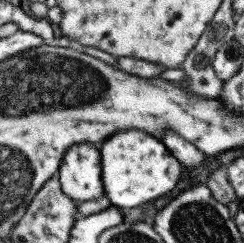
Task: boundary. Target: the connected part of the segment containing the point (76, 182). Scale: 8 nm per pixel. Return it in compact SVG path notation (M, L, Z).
M73 144L73 148L64 152L55 175L59 181L61 192L71 201L97 201L104 196L99 152L89 144L77 144L77 146Z

